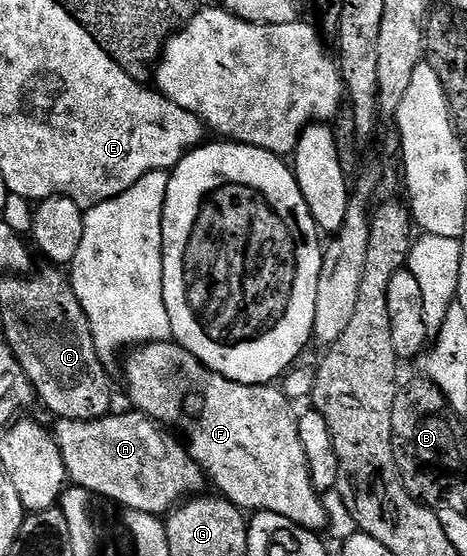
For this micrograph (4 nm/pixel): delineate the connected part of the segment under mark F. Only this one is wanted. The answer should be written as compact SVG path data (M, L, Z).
M174 340L149 342L134 347L128 354L131 355L127 358L127 394L131 397L130 405L136 411L164 423L175 422L182 416L183 401L190 396L191 390L203 397L203 411L191 430L189 449L191 459L202 468L210 485L216 486L222 497L244 512L268 510L312 532L322 531L327 522L327 510L319 499L322 498L320 491L313 488L313 480L309 476L305 450L301 448L299 420L296 411L291 411L292 399L286 398L278 385L250 386L229 380L201 365Z

